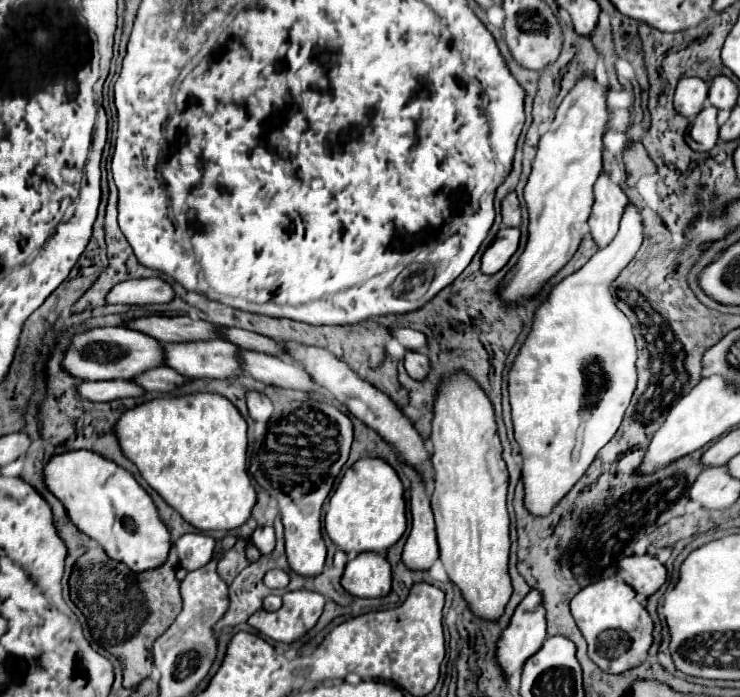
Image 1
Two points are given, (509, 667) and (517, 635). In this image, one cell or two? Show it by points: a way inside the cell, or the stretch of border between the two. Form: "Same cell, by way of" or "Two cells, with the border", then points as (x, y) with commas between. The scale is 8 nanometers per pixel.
Same cell, by way of (514, 652)

